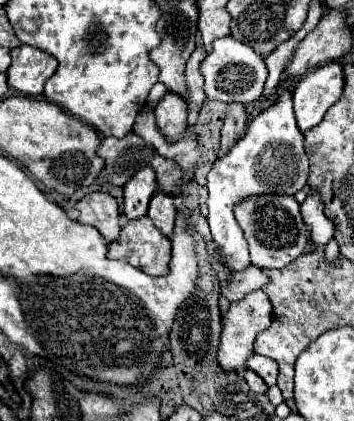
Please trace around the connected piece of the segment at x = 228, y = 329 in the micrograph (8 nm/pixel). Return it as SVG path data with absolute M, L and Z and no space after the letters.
M257 290L245 296L241 302L233 302L225 312L223 312L223 332L221 332L221 344L219 344L219 366L225 372L239 372L245 368L245 360L253 352L253 342L255 336L263 330L267 330L271 324L271 304L265 292Z

